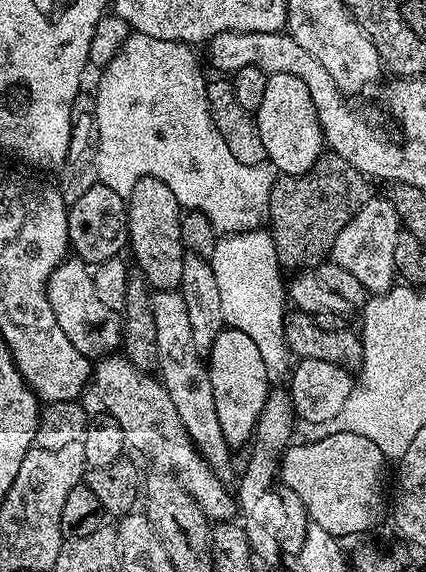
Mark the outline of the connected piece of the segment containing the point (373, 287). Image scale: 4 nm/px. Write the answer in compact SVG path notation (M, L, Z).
M373 196L359 209L357 216L353 216L353 220L349 220L349 224L345 224L341 232L337 232L337 240L333 240L329 255L330 261L353 272L353 276L357 276L361 284L365 284L368 295L384 294L397 282L393 251L397 248L400 229L401 223L390 197Z

